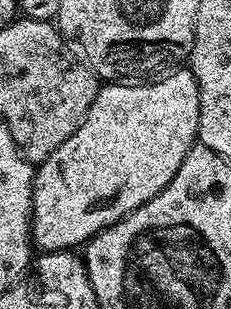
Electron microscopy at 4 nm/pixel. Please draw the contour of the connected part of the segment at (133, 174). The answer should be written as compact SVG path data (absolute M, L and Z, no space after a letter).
M181 66L170 76L154 84L141 82L105 82L98 87L95 102L87 110L85 121L75 134L51 154L43 163L36 165L33 174L33 215L31 235L41 252L77 250L89 243L90 238L110 228L116 220L131 214L165 189L167 182L175 178L187 150L198 143L199 86L192 71Z

